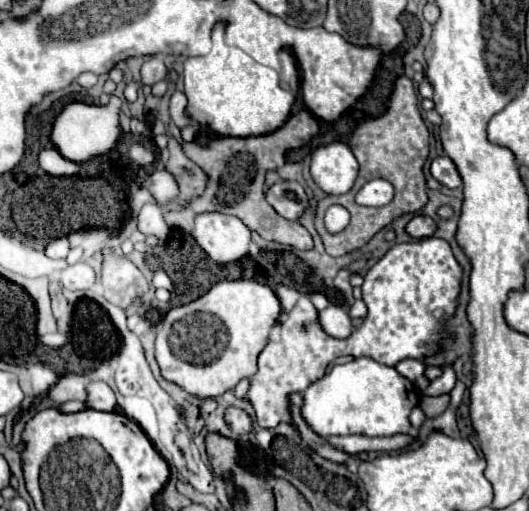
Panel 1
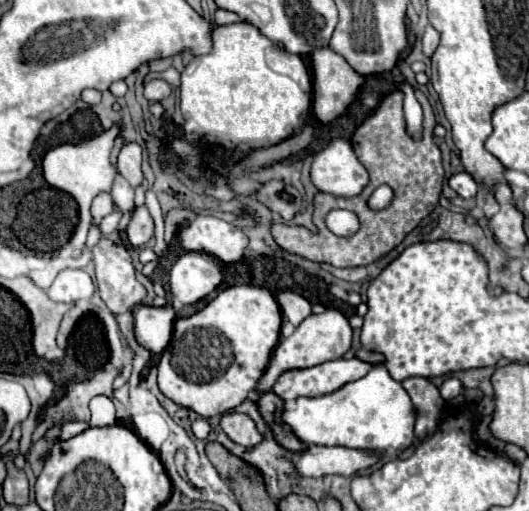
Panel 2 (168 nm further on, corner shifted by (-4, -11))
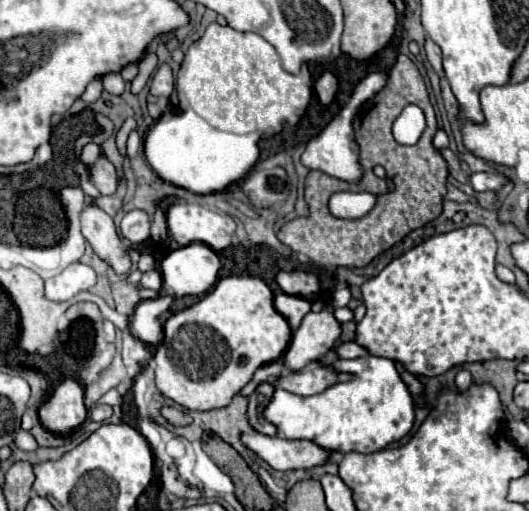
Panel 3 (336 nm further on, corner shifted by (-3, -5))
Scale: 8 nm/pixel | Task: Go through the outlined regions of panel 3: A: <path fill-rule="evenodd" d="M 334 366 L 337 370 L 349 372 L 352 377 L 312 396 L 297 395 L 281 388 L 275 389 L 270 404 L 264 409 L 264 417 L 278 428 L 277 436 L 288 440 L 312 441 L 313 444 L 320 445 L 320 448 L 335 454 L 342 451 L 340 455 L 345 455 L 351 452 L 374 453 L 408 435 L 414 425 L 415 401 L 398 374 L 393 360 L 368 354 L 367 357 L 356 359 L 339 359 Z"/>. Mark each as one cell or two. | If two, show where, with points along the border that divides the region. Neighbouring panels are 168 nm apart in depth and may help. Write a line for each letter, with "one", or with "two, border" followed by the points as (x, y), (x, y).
A: one

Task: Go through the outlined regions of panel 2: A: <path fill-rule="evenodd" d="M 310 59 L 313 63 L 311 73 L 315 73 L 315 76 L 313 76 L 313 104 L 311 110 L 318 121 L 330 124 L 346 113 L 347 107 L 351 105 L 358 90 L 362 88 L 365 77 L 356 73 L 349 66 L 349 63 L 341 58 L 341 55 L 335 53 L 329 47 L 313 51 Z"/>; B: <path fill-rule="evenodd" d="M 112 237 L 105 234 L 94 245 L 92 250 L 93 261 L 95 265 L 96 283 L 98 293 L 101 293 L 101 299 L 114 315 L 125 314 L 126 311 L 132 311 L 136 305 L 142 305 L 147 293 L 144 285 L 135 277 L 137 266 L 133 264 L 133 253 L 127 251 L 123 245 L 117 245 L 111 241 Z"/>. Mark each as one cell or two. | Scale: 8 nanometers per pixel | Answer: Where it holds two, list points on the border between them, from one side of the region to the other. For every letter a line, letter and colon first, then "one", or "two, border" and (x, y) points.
A: one
B: one

